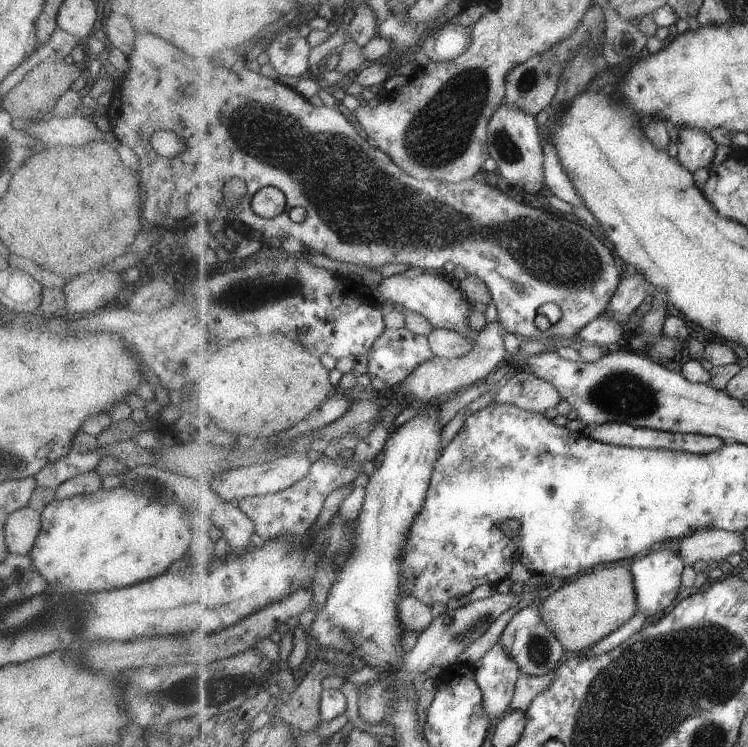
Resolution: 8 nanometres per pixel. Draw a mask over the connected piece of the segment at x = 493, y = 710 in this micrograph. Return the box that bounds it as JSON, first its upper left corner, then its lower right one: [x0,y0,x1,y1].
[474,642,524,720]

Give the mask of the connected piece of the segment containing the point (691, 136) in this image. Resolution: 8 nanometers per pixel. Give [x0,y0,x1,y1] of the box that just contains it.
[678,127,719,172]

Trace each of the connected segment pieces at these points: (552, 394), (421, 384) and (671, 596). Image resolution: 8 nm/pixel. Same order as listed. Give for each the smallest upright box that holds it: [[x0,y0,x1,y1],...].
[[496,371,564,413],[396,320,510,404],[631,544,686,620]]

